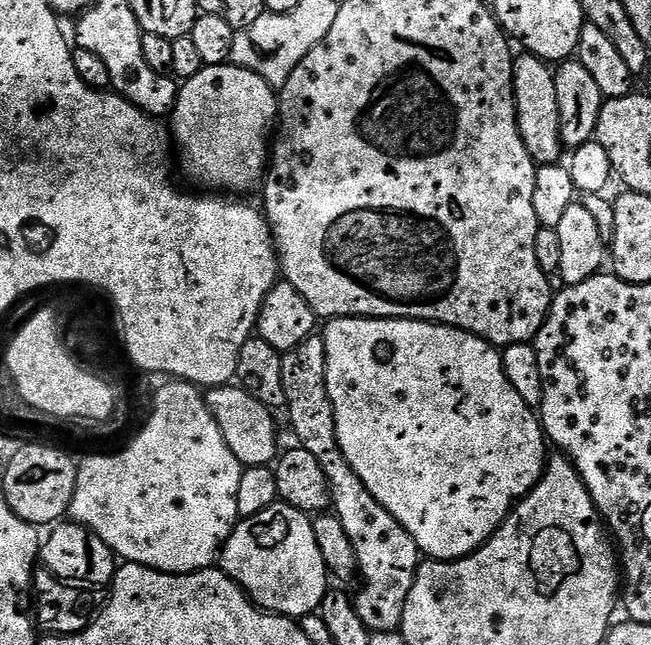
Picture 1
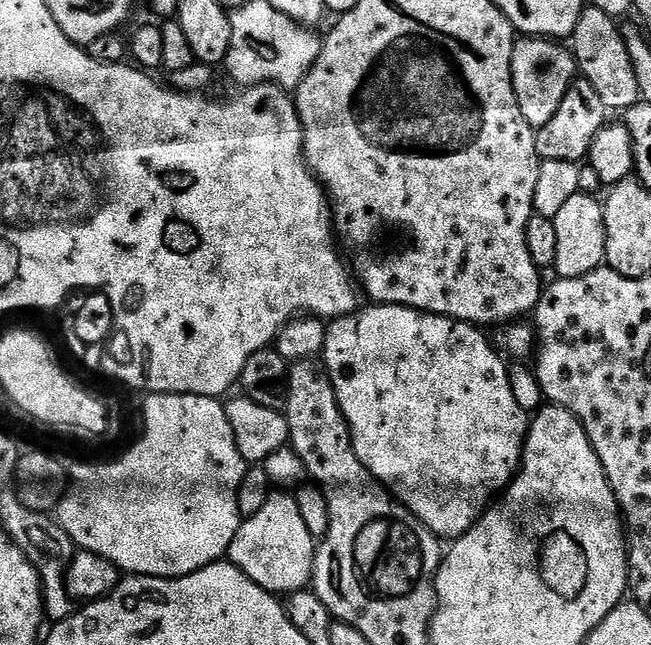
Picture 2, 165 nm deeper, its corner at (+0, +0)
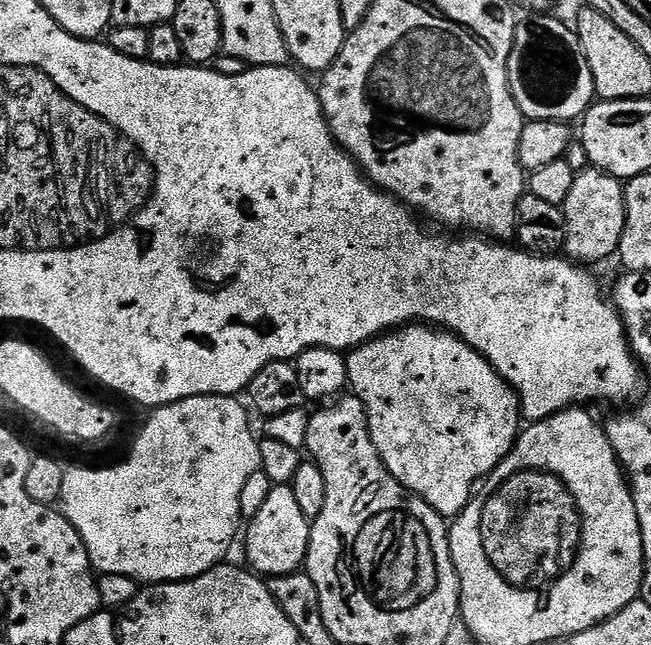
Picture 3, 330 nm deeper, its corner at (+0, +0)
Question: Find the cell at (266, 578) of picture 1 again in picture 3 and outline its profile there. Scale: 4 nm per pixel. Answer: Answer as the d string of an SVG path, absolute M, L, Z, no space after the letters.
M277 484L271 490L266 503L262 505L262 510L258 510L258 514L254 514L254 518L247 521L246 532L248 528L248 537L244 540L244 548L248 551L247 567L251 571L259 574L264 578L275 578L278 576L288 576L291 572L301 571L305 567L308 559L308 543L310 542L310 534L312 526L306 518L306 514L302 514L302 510L298 507L298 502L294 498L294 490L286 484Z

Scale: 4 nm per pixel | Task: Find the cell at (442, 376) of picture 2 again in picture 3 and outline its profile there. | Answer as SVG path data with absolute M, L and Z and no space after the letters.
M435 326L397 328L385 335L376 337L375 340L367 340L365 344L360 344L357 348L351 349L347 353L346 359L348 361L348 388L351 395L358 397L364 404L364 409L368 415L370 438L378 450L386 470L390 470L392 477L406 491L425 500L440 516L445 518L459 516L467 506L468 501L472 499L477 485L508 457L510 450L516 444L517 436L522 431L520 400L517 398L515 390L496 373L494 366L490 366L490 362L485 356L478 354L478 350L471 348L465 340L458 338L453 332L441 330Z

